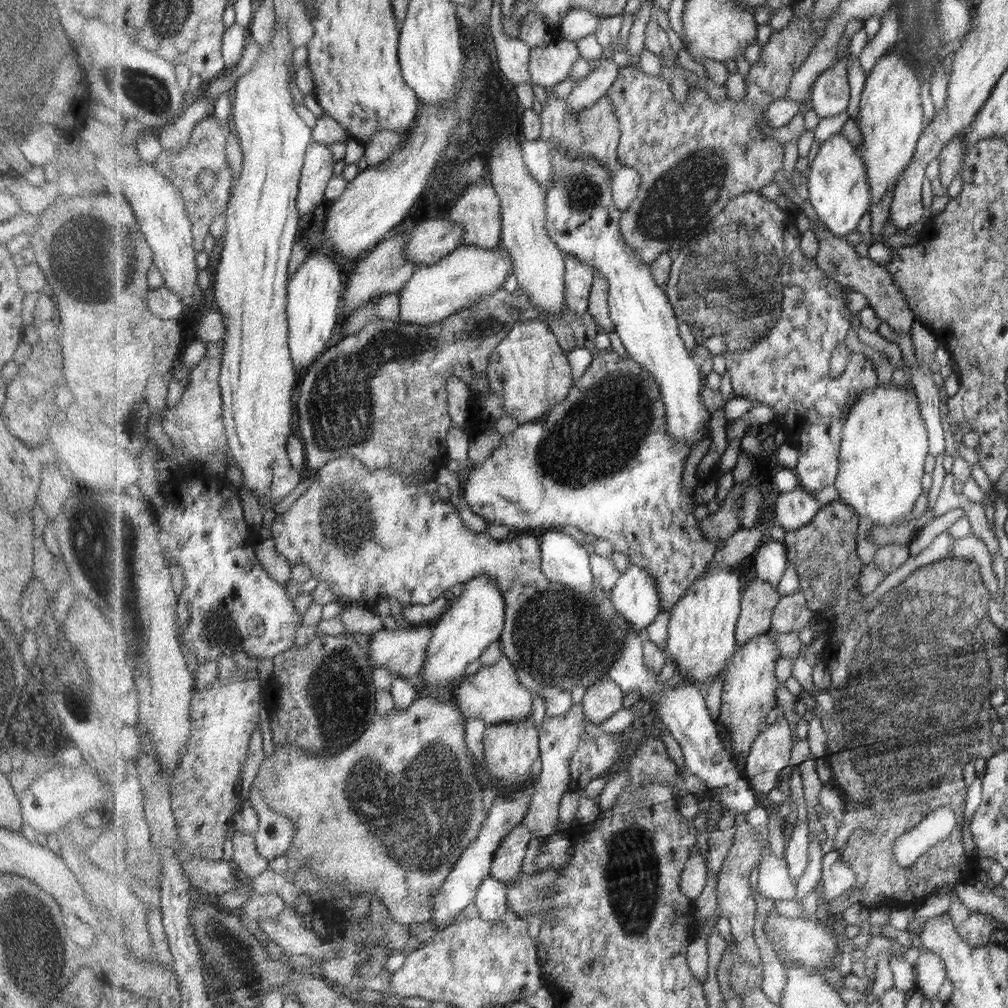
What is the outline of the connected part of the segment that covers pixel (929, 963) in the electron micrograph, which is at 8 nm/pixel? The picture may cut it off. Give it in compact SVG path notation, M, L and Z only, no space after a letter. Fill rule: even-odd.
M921 945L918 949L920 955L915 963L917 986L921 991L926 994L929 999L934 999L937 994L939 994L941 986L943 986L943 984L945 984L945 982L947 982L948 980L945 962L937 954L934 954L931 950L926 950L924 948L924 945Z

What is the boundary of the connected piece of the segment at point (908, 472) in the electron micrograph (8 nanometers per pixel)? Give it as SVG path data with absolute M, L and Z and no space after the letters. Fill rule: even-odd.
M879 384L875 391L865 394L852 407L842 430L840 473L833 485L839 500L853 506L853 510L865 523L877 524L877 527L906 523L917 498L923 494L925 458L929 453L929 434L915 392L909 392L907 386Z

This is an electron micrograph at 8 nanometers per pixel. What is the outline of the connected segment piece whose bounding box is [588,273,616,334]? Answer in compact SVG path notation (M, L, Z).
M596 273L596 280L590 294L588 313L593 316L603 331L608 334L616 333L616 326L609 308L609 279L603 273Z

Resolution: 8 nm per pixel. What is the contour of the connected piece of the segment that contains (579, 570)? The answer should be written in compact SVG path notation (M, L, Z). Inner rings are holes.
M562 528L545 529L543 532L537 531L535 533L539 534L545 574L551 580L569 586L583 596L591 594L595 590L596 578L593 574L590 554L585 550L583 544L579 544L576 538L569 536Z

